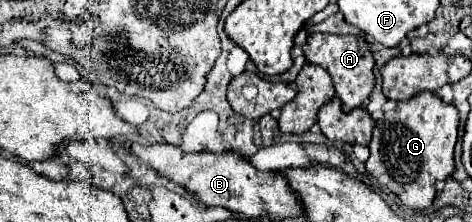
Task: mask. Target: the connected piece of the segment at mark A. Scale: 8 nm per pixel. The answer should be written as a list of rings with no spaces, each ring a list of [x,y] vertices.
[[[310,34],[306,44],[302,46],[308,62],[322,66],[328,70],[334,82],[336,96],[342,100],[342,110],[350,112],[368,100],[374,88],[374,56],[370,52],[368,42],[362,36],[338,36],[338,34]]]

